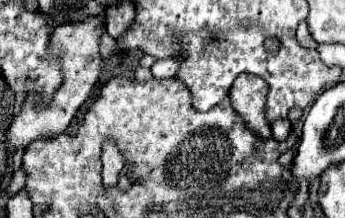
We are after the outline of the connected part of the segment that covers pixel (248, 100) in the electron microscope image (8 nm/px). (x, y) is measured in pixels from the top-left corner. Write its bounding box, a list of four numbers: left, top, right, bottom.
[230,74,272,138]

